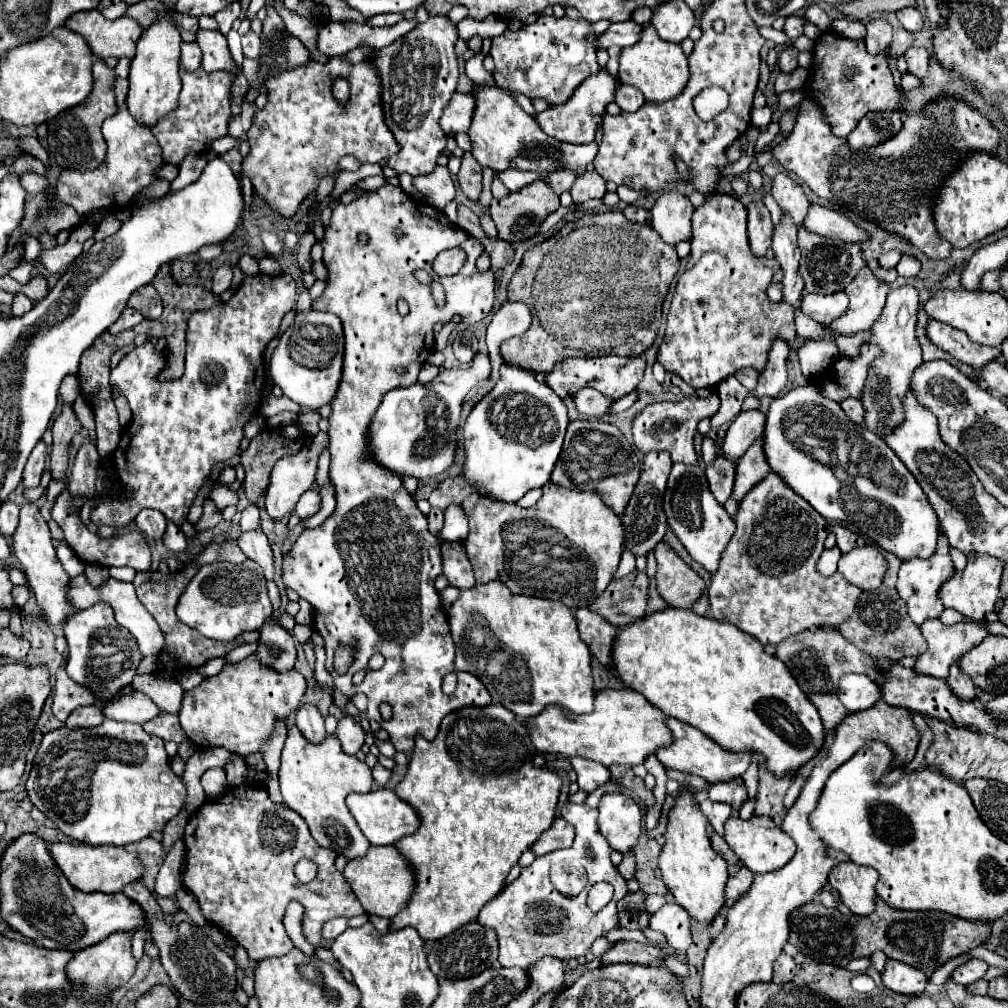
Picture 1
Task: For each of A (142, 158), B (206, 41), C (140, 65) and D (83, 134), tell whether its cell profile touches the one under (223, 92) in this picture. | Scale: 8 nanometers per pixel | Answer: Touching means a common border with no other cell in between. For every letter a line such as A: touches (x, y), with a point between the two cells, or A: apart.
A: touches (158, 145)
B: touches (217, 70)
C: touches (177, 101)
D: apart

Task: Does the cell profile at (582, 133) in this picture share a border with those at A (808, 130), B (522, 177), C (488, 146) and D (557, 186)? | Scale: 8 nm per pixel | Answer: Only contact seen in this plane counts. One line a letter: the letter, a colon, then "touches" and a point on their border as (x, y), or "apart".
A: apart
B: apart
C: touches (557, 138)
D: apart

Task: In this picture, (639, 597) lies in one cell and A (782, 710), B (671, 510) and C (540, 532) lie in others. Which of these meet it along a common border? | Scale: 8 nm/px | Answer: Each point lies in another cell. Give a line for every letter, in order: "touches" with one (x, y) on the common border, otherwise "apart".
A: touches (631, 623)
B: apart
C: touches (600, 594)

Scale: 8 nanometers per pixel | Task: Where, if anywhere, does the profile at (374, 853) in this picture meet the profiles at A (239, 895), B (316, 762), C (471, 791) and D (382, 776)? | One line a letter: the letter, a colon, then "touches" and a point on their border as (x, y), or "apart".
A: touches (353, 892)
B: touches (360, 856)
C: touches (410, 871)
D: apart

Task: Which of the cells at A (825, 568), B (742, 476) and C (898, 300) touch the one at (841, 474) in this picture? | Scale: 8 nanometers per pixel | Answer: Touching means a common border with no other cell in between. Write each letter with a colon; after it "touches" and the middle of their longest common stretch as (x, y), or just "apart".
A: apart
B: touches (765, 453)
C: touches (872, 430)

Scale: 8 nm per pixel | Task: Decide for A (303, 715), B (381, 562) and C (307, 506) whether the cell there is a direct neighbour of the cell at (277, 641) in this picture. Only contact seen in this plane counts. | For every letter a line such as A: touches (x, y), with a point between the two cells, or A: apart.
A: apart
B: apart
C: apart

